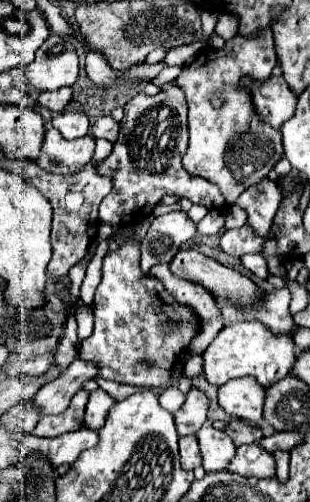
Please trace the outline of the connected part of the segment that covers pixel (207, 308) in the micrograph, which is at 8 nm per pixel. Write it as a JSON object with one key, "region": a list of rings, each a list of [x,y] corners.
{"region":[[[155,264],[151,268],[151,274],[165,284],[167,292],[171,292],[179,304],[189,306],[199,316],[199,330],[191,340],[187,354],[203,354],[203,350],[215,340],[219,330],[225,326],[219,309],[221,311],[224,306],[231,304],[227,304],[224,300],[215,302],[205,288],[173,276],[169,264]]]}

